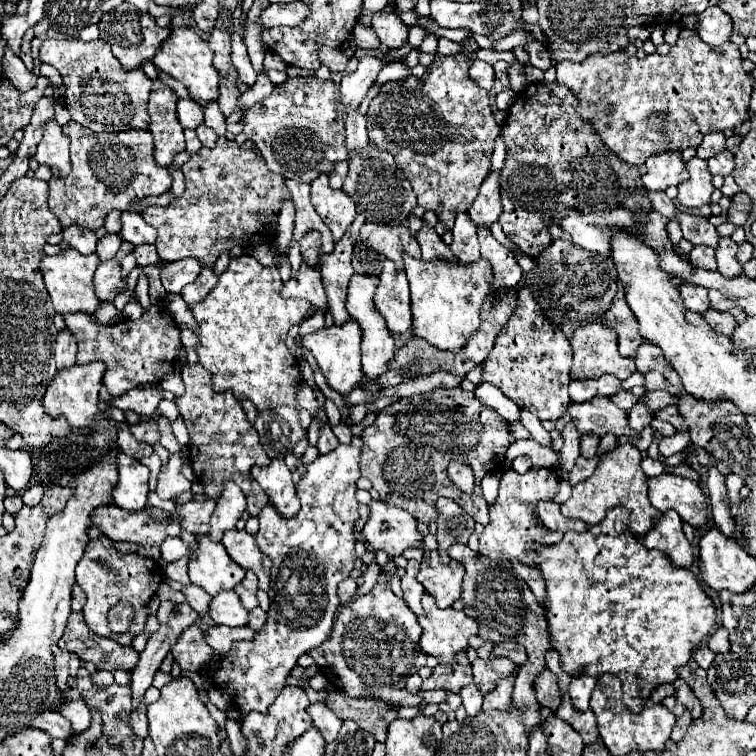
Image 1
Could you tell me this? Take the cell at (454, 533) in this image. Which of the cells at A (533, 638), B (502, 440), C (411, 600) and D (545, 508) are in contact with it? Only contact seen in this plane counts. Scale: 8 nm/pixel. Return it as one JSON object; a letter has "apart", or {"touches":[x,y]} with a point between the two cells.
{"A":{"touches":[454,544]},"B":{"touches":[456,503]},"C":"apart","D":"apart"}

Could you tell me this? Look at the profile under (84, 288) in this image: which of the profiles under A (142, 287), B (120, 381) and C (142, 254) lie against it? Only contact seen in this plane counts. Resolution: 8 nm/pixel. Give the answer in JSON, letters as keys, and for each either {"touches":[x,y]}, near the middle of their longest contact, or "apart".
{"A":"apart","B":{"touches":[78,311]},"C":"apart"}

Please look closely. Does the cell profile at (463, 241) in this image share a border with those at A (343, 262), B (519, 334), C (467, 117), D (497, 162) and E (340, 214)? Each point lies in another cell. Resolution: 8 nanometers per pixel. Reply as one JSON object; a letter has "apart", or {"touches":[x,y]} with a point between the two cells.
{"A":"apart","B":"apart","C":{"touches":[455,215]},"D":"apart","E":"apart"}

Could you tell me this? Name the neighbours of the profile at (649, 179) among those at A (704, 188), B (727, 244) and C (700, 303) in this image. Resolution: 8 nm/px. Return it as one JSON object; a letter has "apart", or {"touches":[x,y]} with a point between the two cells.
{"A":{"touches":[687,177]},"B":"apart","C":"apart"}

